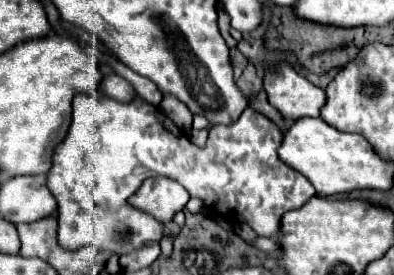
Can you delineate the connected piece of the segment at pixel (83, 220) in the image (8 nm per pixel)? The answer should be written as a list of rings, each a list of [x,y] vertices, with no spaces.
[[[79,93],[73,99],[73,121],[69,133],[55,147],[53,167],[47,175],[47,185],[59,203],[57,241],[63,249],[91,245],[95,249],[117,253],[119,257],[151,243],[159,243],[163,239],[163,225],[149,213],[137,211],[129,203],[129,197],[135,195],[141,183],[153,175],[167,175],[179,181],[189,195],[203,199],[205,205],[217,215],[225,215],[235,223],[249,223],[261,237],[275,237],[281,231],[283,213],[303,207],[305,201],[315,195],[315,189],[307,177],[277,159],[281,137],[281,129],[269,117],[247,107],[231,125],[215,125],[209,131],[207,145],[197,147],[191,143],[187,133],[183,133],[177,125],[171,125],[157,107],[149,105],[141,97],[135,97],[131,103],[119,103],[105,95],[97,99],[93,95]]]

